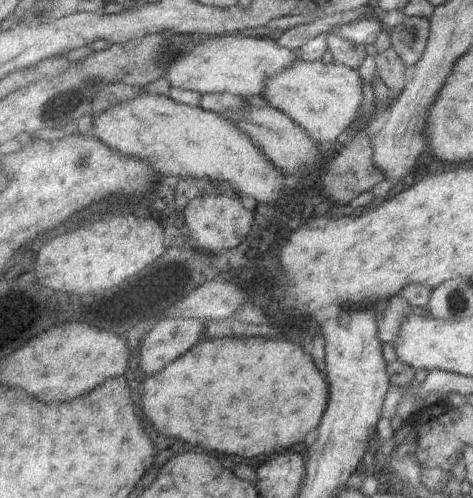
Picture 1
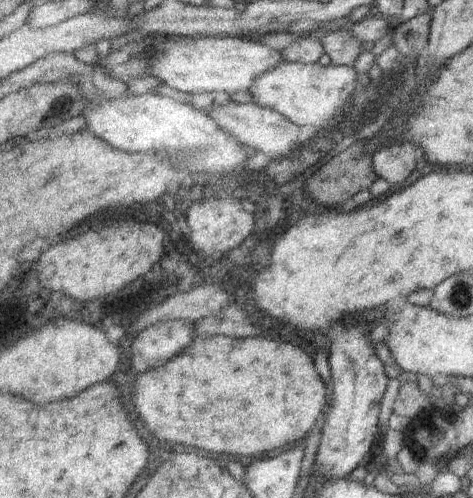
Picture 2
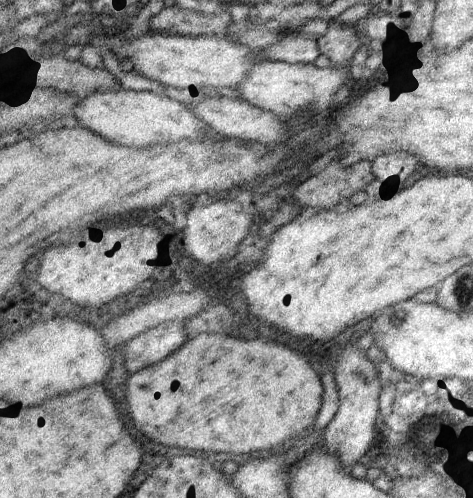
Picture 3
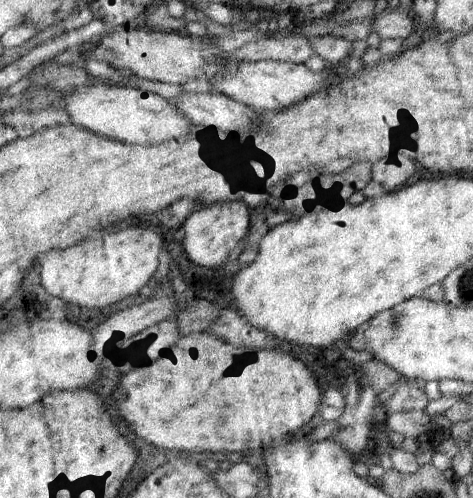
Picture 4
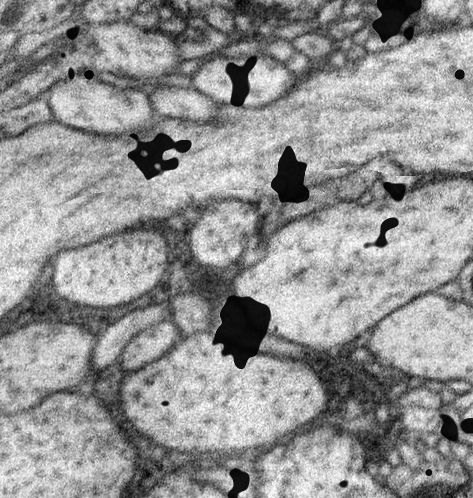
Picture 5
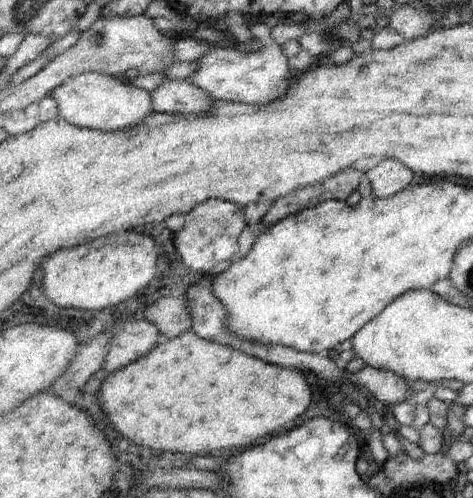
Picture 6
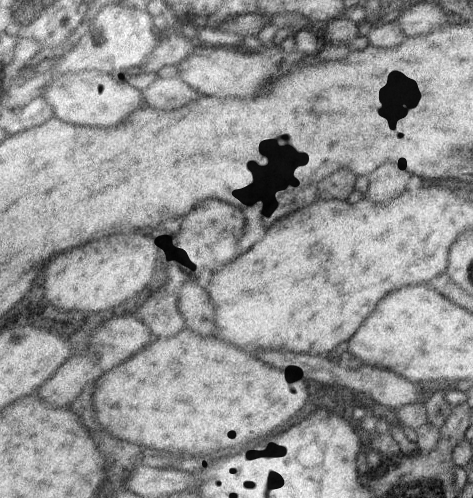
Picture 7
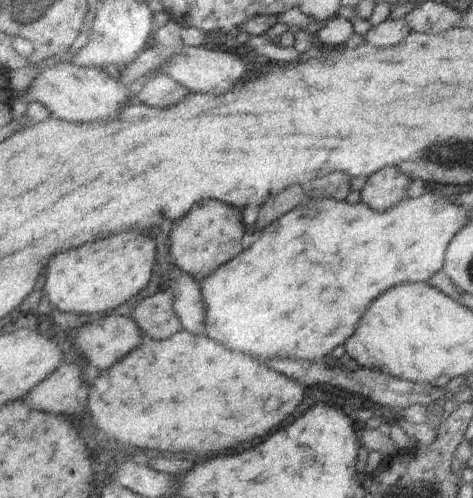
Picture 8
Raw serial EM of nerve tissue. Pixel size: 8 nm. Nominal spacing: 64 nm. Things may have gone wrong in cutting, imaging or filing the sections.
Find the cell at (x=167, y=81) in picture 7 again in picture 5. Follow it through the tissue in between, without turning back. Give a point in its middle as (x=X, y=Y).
(x=171, y=102)

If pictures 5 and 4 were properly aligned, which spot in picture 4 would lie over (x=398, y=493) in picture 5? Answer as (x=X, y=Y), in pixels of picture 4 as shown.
(x=387, y=493)

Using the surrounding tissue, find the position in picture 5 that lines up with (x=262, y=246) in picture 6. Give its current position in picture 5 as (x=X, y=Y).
(x=273, y=246)

